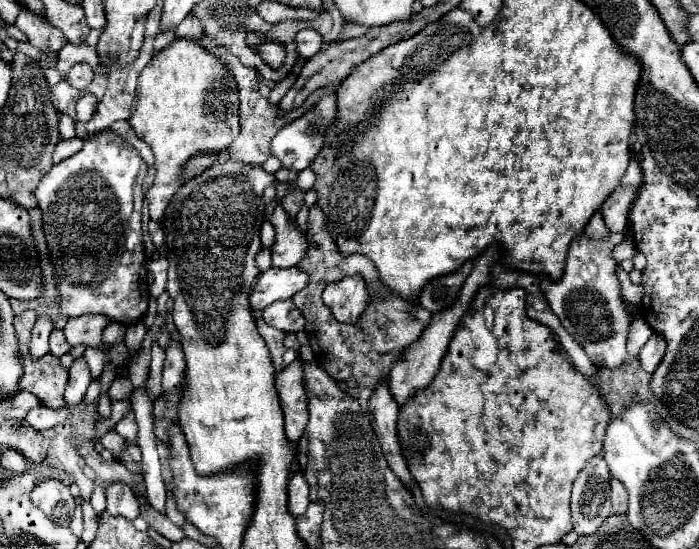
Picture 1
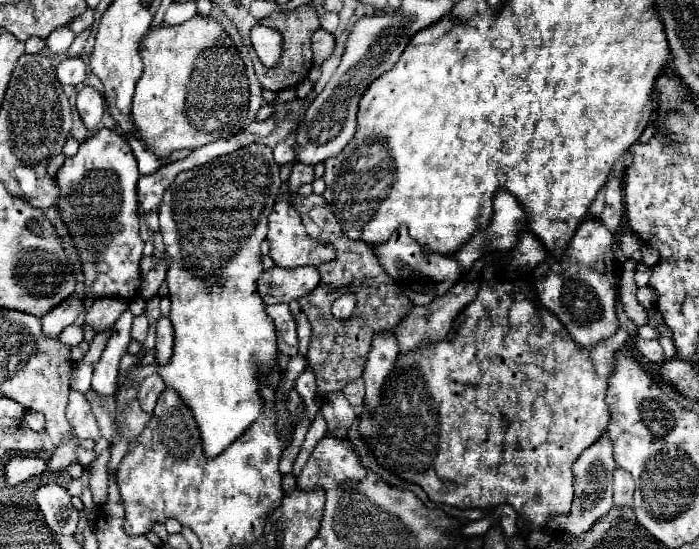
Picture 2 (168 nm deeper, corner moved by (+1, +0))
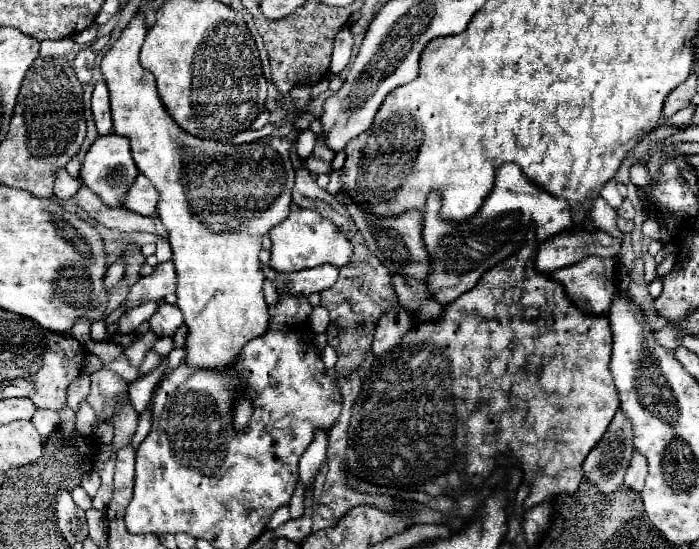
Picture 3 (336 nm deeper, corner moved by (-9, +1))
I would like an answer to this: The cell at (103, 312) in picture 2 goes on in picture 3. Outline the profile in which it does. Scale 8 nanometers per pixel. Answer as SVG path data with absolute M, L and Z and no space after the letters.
M171 262L159 264L151 276L143 276L137 284L129 288L127 300L123 306L135 308L141 302L151 302L151 300L163 300L167 294L175 292L175 268Z

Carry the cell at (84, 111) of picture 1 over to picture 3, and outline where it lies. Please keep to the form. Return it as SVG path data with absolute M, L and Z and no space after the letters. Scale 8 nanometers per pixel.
M105 82L95 84L93 98L91 98L91 112L95 126L99 134L109 134L113 132L113 118L111 118L111 108L109 108L109 90Z

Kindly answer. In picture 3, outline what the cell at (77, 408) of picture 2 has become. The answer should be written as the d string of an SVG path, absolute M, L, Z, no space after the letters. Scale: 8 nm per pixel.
M83 372L81 378L77 378L77 380L69 386L69 390L67 390L67 404L69 404L71 408L77 408L79 404L87 402L87 396L89 396L89 390L91 390L89 386L91 386L89 374Z

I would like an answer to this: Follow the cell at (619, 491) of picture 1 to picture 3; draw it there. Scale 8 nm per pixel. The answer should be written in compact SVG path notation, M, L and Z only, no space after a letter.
M635 452L625 474L625 486L635 492L641 492L645 486L645 476L647 476L647 460L639 452Z

